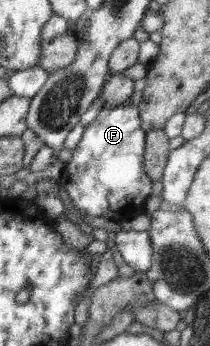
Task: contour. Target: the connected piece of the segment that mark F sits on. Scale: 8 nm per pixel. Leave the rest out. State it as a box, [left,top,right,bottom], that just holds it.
[61,103,153,220]

